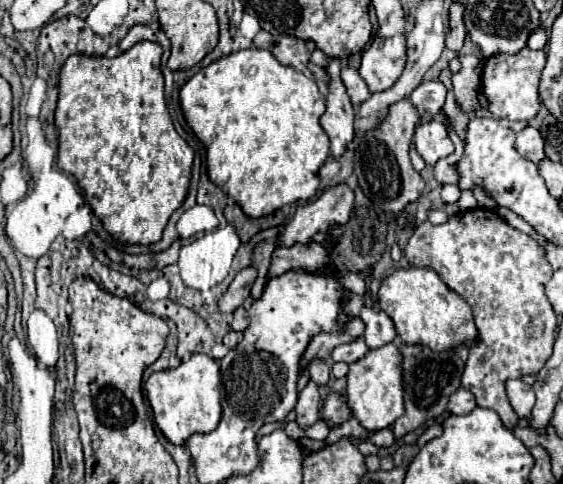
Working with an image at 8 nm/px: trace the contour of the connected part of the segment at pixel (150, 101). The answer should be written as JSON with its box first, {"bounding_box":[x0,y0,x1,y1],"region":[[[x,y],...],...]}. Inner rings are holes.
{"bounding_box":[54,42,194,244],"region":[[[138,42],[110,60],[102,56],[70,56],[59,74],[58,104],[54,110],[58,128],[58,166],[75,178],[104,230],[122,244],[158,242],[168,218],[184,202],[190,182],[194,152],[174,130],[164,98],[160,56],[160,44]]]}

